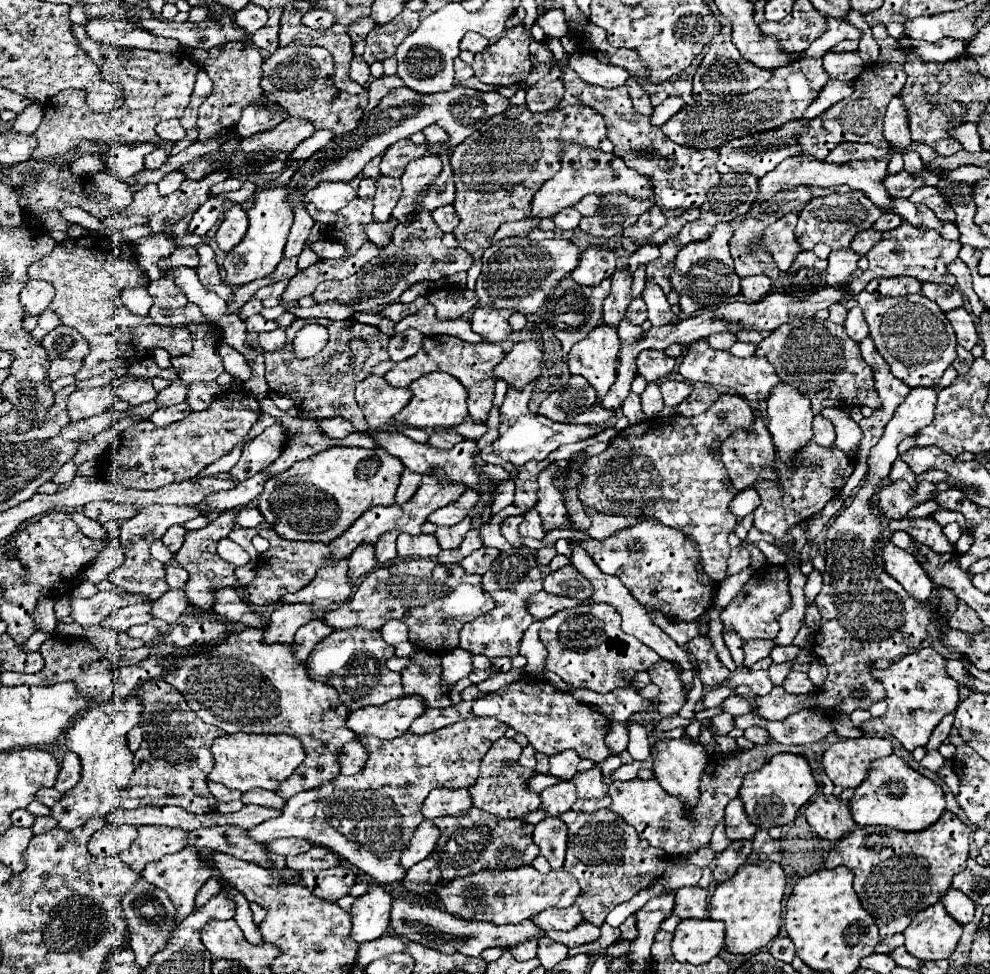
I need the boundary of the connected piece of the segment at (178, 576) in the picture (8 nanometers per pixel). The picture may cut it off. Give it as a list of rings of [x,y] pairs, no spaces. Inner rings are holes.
[[[167,565],[167,583],[169,587],[177,587],[177,589],[183,589],[187,585],[187,579],[189,579],[189,573],[179,567],[179,565]]]

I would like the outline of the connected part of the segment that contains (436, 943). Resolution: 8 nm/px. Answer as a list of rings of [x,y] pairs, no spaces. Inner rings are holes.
[[[393,899],[391,907],[391,929],[399,937],[407,937],[409,941],[419,941],[421,945],[427,945],[431,949],[439,949],[441,953],[463,953],[463,955],[481,955],[483,949],[487,947],[511,947],[517,945],[519,941],[529,941],[529,939],[539,939],[547,935],[543,929],[539,929],[531,919],[517,923],[517,925],[491,925],[491,923],[477,923],[477,921],[463,921],[457,919],[443,909],[439,909],[431,901],[411,901],[411,899]]]

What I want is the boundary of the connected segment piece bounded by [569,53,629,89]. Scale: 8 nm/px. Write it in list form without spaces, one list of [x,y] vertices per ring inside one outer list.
[[[571,55],[569,59],[569,67],[587,83],[591,85],[599,85],[605,89],[615,89],[627,83],[629,73],[621,67],[615,65],[605,65],[601,61],[597,61],[593,55]]]

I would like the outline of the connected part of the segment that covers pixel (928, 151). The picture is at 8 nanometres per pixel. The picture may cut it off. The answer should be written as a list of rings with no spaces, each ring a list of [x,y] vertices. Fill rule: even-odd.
[[[911,141],[911,145],[909,145],[907,149],[915,149],[915,153],[919,153],[925,163],[931,163],[931,161],[935,161],[935,159],[939,157],[939,155],[935,153],[935,149],[931,149],[929,145],[923,145],[923,143],[919,143],[919,141]]]

